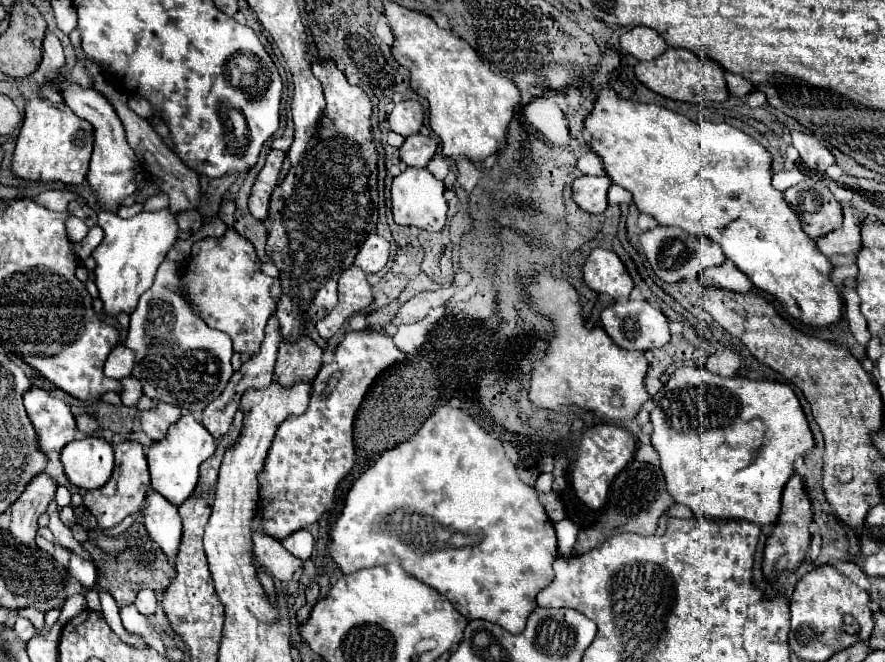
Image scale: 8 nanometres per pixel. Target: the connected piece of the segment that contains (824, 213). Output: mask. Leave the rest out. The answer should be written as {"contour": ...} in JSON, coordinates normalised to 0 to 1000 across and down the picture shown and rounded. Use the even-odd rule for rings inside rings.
{"contour":[[[913,269],[890,284],[886,302],[893,308],[906,347],[915,360],[924,360],[951,341],[951,311],[929,269]]]}

